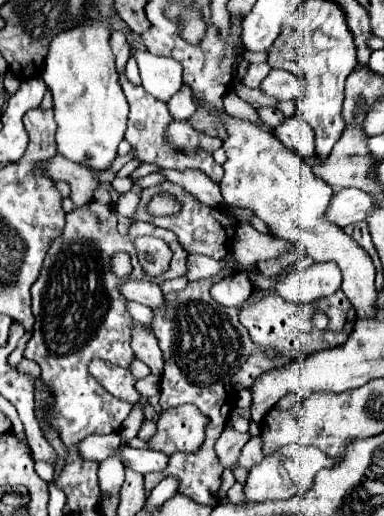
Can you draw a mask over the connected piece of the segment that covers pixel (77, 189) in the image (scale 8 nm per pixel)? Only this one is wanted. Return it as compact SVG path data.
M57 154L51 162L43 163L42 169L48 177L69 183L71 186L69 197L75 207L81 207L91 202L93 190L97 188L97 180L93 178L89 168L75 164L75 162L69 162L67 158L61 158Z

